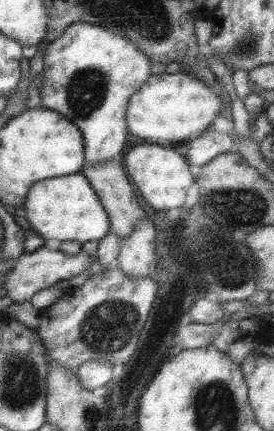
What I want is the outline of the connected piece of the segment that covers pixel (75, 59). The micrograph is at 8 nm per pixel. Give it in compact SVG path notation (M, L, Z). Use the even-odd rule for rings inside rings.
M90 23L70 25L70 29L66 29L62 35L47 43L45 51L44 85L42 85L40 106L61 113L78 126L83 137L85 161L88 164L108 161L124 152L122 149L126 143L126 135L130 135L125 120L129 97L138 93L138 89L152 75L150 67L153 63L150 58L136 45L132 45L126 37L112 35L110 31Z

